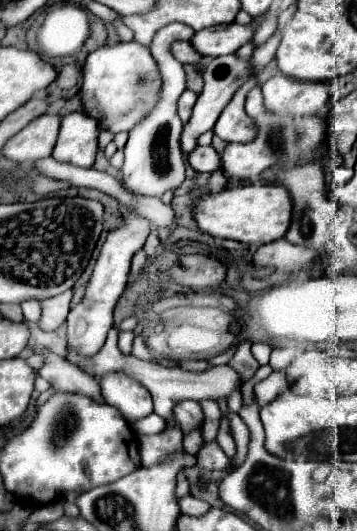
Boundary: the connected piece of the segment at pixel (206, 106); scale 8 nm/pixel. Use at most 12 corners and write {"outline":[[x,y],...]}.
{"outline":[[235,54],[209,60],[205,88],[189,122],[181,150],[213,130],[221,110],[249,76],[249,60]]}

